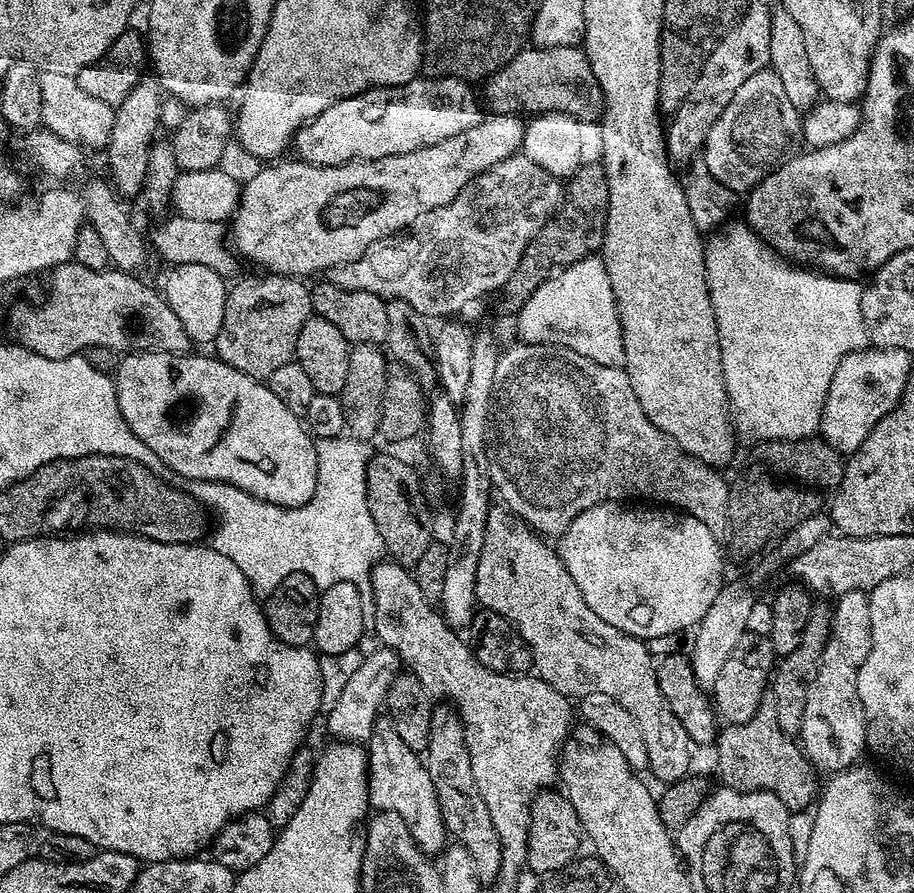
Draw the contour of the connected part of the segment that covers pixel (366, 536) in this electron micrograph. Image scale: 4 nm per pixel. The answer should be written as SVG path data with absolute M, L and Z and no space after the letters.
M349 434L316 440L318 482L310 502L297 508L283 508L259 500L246 490L230 486L221 480L191 481L190 491L194 499L211 515L212 512L216 515L216 529L212 532L212 540L210 539L211 548L218 550L218 554L226 554L226 558L230 558L230 562L234 562L234 566L242 570L257 597L267 598L274 586L278 586L278 582L291 572L306 574L320 590L334 586L334 582L354 582L365 598L371 597L372 570L381 559L385 547L366 498L366 470L374 455L373 449L367 447L369 445L365 441Z

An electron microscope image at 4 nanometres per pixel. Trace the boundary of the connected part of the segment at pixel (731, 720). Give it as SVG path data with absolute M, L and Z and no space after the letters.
M747 631L742 638L738 638L738 646L734 646L734 651L730 653L729 660L726 661L721 673L718 674L718 682L714 682L714 686L710 690L710 699L719 719L729 725L750 722L750 718L754 718L754 714L762 702L762 694L769 691L770 681L777 663L778 657L769 637Z

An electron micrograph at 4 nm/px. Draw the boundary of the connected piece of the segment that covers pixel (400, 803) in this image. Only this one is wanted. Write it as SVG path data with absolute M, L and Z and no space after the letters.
M391 719L376 721L372 736L366 742L368 753L368 798L376 812L396 812L406 822L414 842L429 854L443 853L450 840L450 833L444 827L442 810L434 782L430 782L428 765L421 753L415 752L394 730Z

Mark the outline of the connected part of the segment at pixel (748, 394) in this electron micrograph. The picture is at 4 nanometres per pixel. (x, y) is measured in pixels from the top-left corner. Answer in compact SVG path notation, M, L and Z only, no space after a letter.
M733 219L731 222L725 222L720 225L715 231L711 233L704 241L704 261L706 262L706 282L708 283L708 289L710 290L710 302L714 306L714 318L716 319L716 325L718 326L718 342L720 343L720 353L722 354L722 374L726 378L726 390L728 391L728 401L732 403L732 414L736 421L737 429L741 433L744 432L748 436L753 436L753 441L763 442L766 440L804 440L808 436L816 436L820 430L820 415L824 409L824 403L826 402L826 394L830 390L830 382L834 378L834 370L838 370L838 366L842 362L842 358L846 358L846 354L851 352L857 352L860 348L865 347L869 343L868 334L861 323L860 316L860 296L861 285L852 278L841 278L831 274L825 274L820 270L809 270L804 266L793 266L789 261L785 260L783 256L780 256L775 250L772 249L768 243L764 241L758 233L749 226L743 219Z

